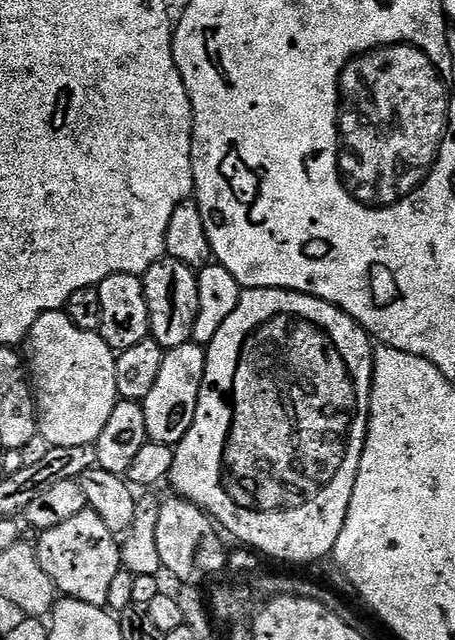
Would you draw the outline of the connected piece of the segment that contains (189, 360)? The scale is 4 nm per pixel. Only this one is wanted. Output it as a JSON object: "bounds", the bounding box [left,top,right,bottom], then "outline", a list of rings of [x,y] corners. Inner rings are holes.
{"bounds":[141,343,207,447],"outline":[[[188,343],[164,352],[157,383],[153,383],[153,391],[149,391],[149,395],[141,402],[150,440],[157,442],[158,445],[174,447],[181,443],[181,439],[185,439],[189,427],[193,427],[206,366],[207,354],[204,346]]]}

